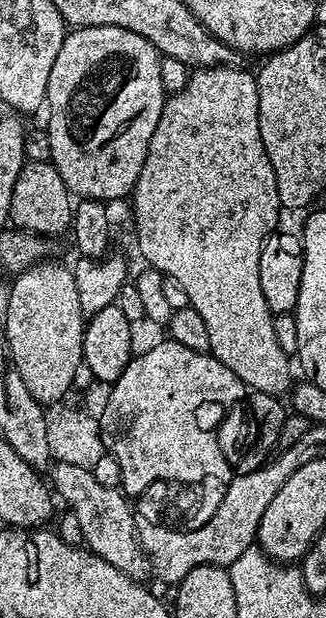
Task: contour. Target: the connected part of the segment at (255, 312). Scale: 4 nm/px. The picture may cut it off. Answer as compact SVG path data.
M215 65L213 69L197 68L189 72L186 87L182 91L171 94L162 107L162 115L158 119L158 127L154 127L154 135L150 138L150 147L146 151L146 163L142 163L142 171L130 194L132 213L136 216L136 245L145 257L147 264L159 273L178 279L179 285L186 290L189 306L202 315L206 322L206 331L210 334L210 352L217 357L238 379L242 379L245 387L252 393L269 393L275 397L287 394L294 384L290 355L282 351L277 337L274 335L273 313L266 307L266 295L262 295L262 279L258 279L258 263L262 259L262 247L266 239L277 232L282 214L282 206L278 199L278 183L274 179L274 167L270 167L270 155L266 155L266 147L262 143L262 131L258 127L258 87L256 78L244 69L236 69L232 65Z

